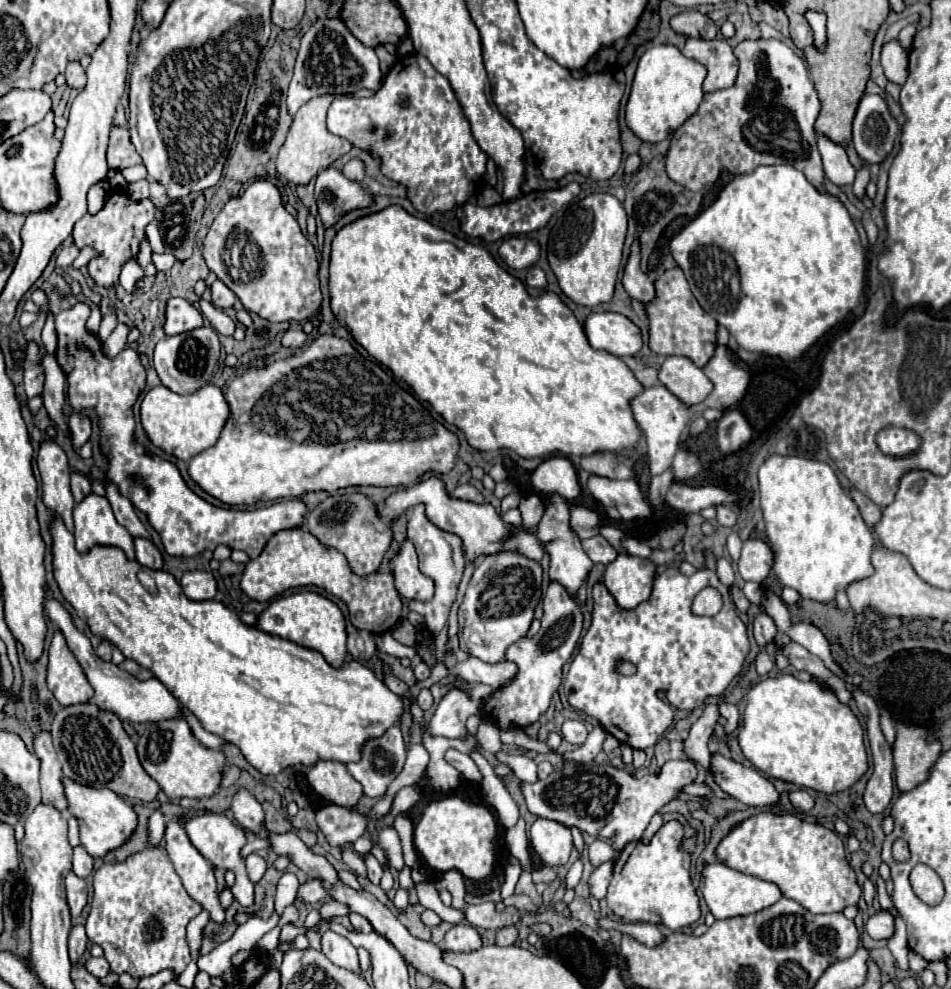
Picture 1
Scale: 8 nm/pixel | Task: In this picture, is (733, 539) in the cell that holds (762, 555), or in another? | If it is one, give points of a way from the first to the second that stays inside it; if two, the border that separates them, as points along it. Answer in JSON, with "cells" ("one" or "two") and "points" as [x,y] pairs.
{"cells":"two","points":[[736,566],[739,562],[739,559],[741,558],[741,551],[743,549],[744,541]]}

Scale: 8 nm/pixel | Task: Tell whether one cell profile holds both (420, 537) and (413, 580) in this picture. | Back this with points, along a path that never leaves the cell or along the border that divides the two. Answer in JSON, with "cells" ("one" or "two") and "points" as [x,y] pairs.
{"cells":"two","points":[[408,538],[415,546],[419,571],[424,576],[433,580],[435,588],[433,598],[430,601],[409,600]]}

